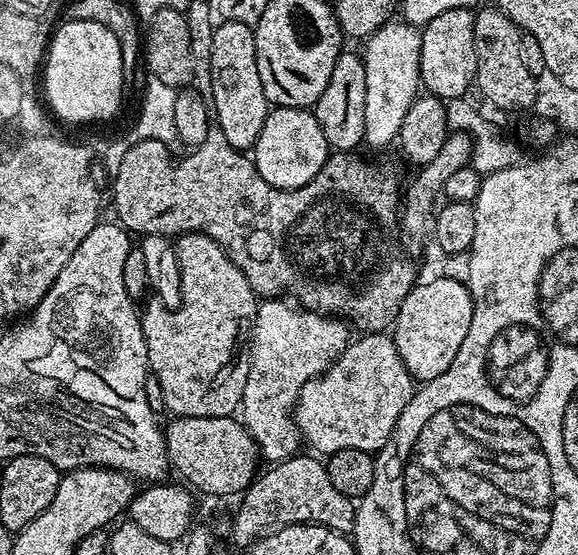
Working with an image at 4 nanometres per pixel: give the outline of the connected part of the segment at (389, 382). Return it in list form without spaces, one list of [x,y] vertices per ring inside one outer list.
[[[371,331],[363,335],[360,341],[352,340],[346,351],[331,362],[330,369],[303,384],[295,404],[295,425],[299,429],[300,438],[306,444],[308,441],[316,449],[312,449],[316,454],[330,455],[343,448],[356,448],[358,451],[375,455],[391,438],[393,427],[401,411],[405,411],[416,388],[410,371],[405,367],[405,363],[401,363],[401,355],[397,355],[394,336],[383,331]]]

